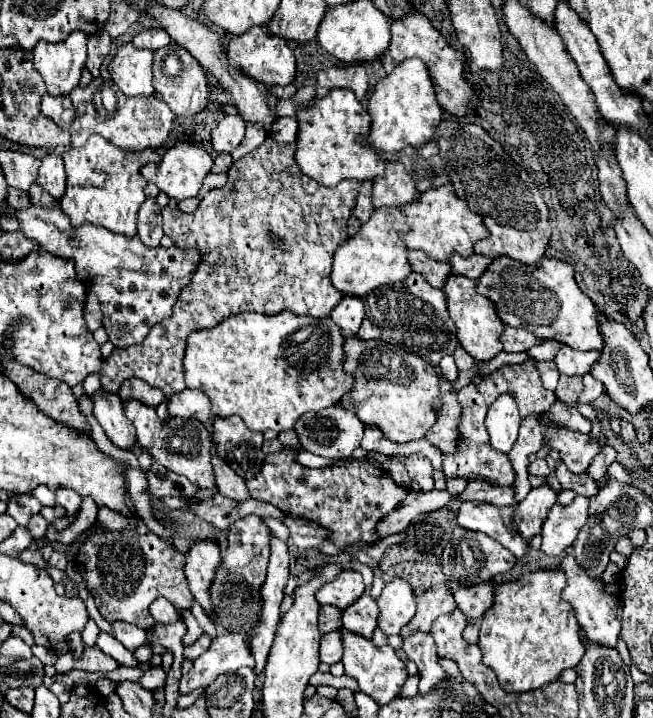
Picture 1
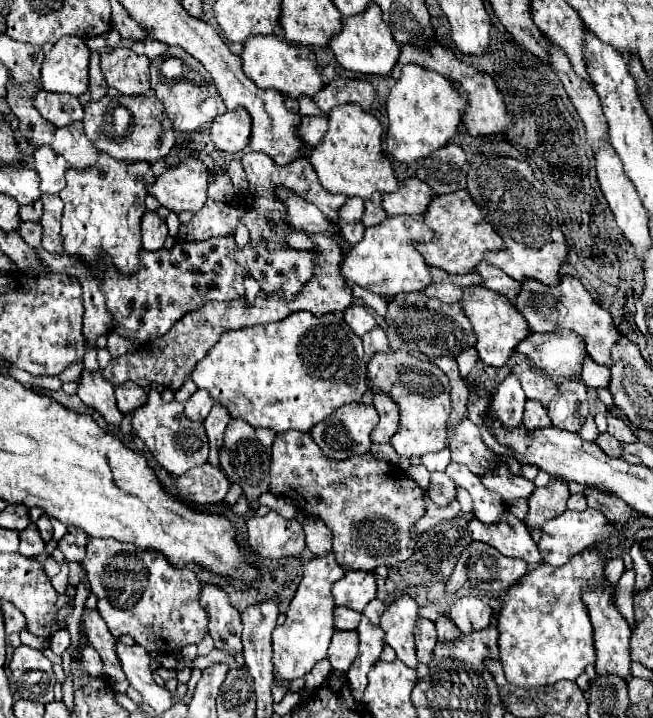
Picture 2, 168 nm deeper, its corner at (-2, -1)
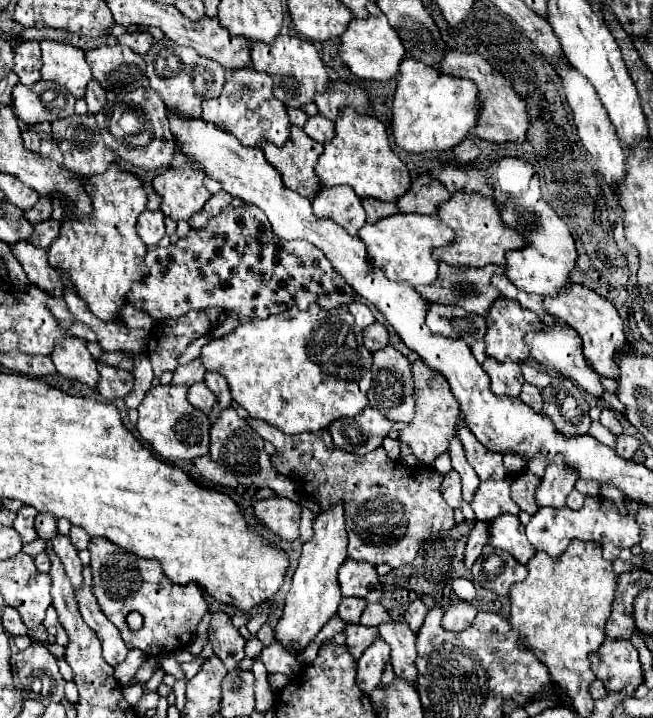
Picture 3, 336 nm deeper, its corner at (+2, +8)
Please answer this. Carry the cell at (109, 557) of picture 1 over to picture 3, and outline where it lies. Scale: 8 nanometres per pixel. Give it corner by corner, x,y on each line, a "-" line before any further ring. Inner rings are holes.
91,538
89,552
93,594
105,616
119,628
121,638
127,642
127,648
141,648
145,656
161,658
189,644
199,620
209,612
209,604
199,584
173,584
163,574
159,562
127,552
107,538
-
129,612
139,612
143,616
143,626
137,632
129,630
125,622

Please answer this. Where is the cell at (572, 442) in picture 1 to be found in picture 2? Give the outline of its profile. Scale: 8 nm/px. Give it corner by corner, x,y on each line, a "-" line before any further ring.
601,433
599,439
597,439
597,445
599,445
607,455
611,455
611,457
623,457
623,447
621,447
621,443
619,443
615,437
611,437
609,433

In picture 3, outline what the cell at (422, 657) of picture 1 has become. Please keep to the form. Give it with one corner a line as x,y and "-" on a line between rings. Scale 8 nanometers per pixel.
417,598
417,600
413,600
413,602
409,604
409,608
407,608
407,612
405,612
405,622
409,624
409,628
411,628
413,632
417,632
417,630
423,626
423,618
425,618
427,612
429,612
429,608
425,606
425,602
423,602
421,598

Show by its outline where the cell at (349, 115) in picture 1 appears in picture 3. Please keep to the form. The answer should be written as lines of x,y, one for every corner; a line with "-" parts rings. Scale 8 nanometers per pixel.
341,108
335,120
335,136
325,142
325,150
315,164
315,172
323,186
351,186
359,198
379,198
393,202
397,196
405,194
411,182
409,170
403,160
391,150
387,128
381,120
369,114
359,114
351,108

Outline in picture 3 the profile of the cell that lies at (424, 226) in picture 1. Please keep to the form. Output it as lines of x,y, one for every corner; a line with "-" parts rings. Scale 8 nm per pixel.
453,192
451,198
437,208
437,216
443,224
451,226
455,230
455,236
459,238
457,242
445,246
445,248
435,248
433,258
447,262
451,266
487,266
487,264
503,264
505,252
523,246
523,240
509,230
503,220
499,218
499,212
493,204
491,198
483,198
477,192

